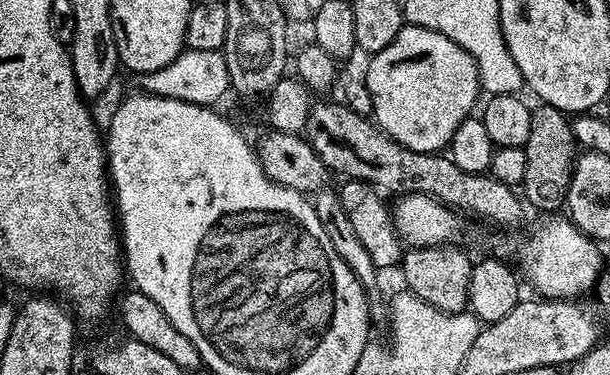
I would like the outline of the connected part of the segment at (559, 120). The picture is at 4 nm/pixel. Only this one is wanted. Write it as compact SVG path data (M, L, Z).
M541 104L538 107L533 110L531 132L528 133L524 144L527 169L523 175L520 189L523 191L524 201L528 205L530 202L537 210L553 210L549 212L557 212L562 209L563 199L569 187L569 177L573 175L575 141L570 119L566 114L555 109L554 106Z

